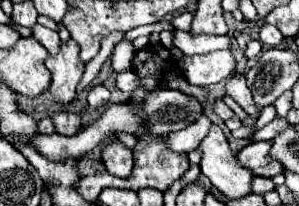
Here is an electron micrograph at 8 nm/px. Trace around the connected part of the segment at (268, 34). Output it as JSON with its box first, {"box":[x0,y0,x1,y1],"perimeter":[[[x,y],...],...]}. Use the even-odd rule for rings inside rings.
{"box":[259,25,283,47],"perimeter":[[[263,25],[261,31],[259,31],[259,41],[275,47],[275,45],[279,45],[283,41],[283,35],[275,25]]]}

